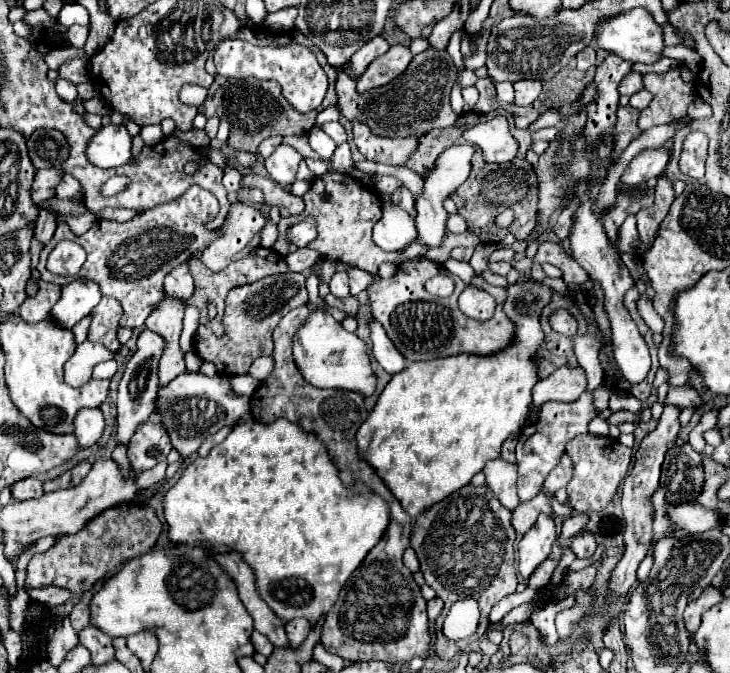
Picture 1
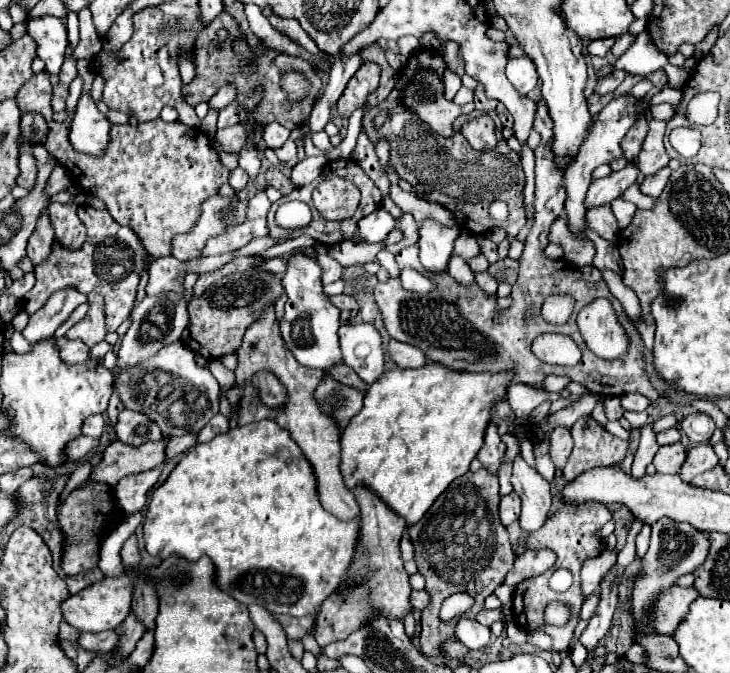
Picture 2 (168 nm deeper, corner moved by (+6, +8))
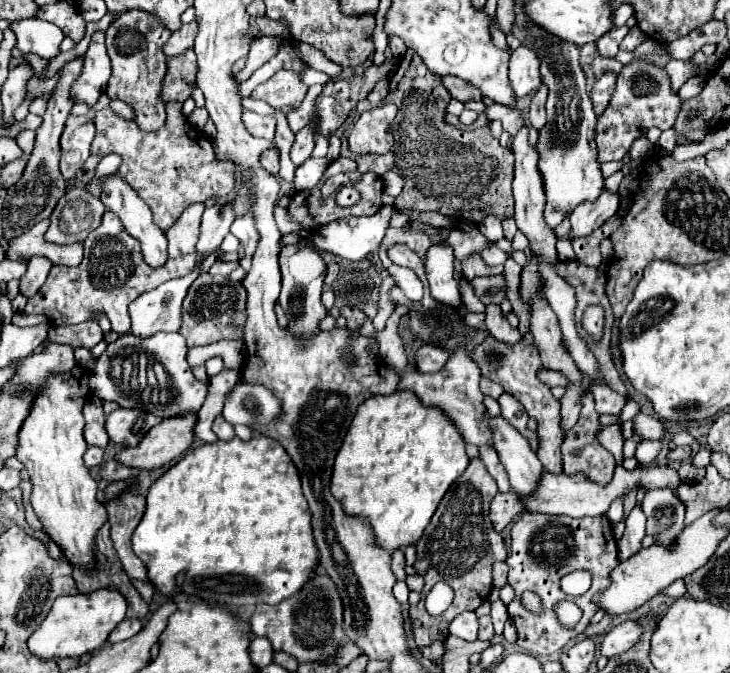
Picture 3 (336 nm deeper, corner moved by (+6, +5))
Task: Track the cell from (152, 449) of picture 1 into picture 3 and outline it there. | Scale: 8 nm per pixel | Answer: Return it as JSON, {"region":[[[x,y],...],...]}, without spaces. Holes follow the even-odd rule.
{"region":[[[115,409],[107,415],[105,429],[113,443],[123,447],[135,447],[141,437],[151,431],[157,423],[161,423],[161,417],[155,417],[147,411],[139,409]]]}

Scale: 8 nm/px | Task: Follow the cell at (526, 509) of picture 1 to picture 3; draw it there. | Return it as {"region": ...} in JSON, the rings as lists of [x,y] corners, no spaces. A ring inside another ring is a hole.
{"region":[[[513,491],[509,493],[497,493],[491,501],[491,523],[495,527],[497,533],[501,533],[515,517],[519,517],[525,511],[525,505],[521,501],[521,497]]]}

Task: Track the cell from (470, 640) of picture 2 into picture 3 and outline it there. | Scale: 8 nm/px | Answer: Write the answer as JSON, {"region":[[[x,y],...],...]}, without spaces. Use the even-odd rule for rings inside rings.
{"region":[[[461,613],[453,619],[453,623],[449,625],[449,633],[453,637],[465,639],[465,641],[475,641],[479,635],[479,621],[475,613]]]}

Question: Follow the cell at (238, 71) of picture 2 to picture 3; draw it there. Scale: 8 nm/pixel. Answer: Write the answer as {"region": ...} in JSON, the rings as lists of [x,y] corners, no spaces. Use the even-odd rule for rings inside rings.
{"region":[[[193,49],[185,51],[185,55],[173,57],[167,61],[167,77],[163,81],[163,95],[165,101],[185,101],[193,95],[195,79],[197,79],[197,55]]]}

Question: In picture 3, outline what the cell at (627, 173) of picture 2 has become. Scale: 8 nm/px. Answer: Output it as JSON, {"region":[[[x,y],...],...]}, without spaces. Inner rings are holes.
{"region":[[[603,189],[595,201],[579,203],[569,217],[569,221],[571,221],[569,239],[585,237],[585,235],[593,233],[597,227],[601,227],[609,217],[613,217],[617,213],[619,203],[621,203],[619,195],[609,189]]]}

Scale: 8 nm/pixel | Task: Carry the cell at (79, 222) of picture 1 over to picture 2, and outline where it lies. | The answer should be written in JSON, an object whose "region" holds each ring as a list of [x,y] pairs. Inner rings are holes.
{"region":[[[53,202],[49,206],[49,222],[55,230],[55,240],[69,250],[79,250],[87,240],[85,226],[77,216],[75,204],[59,204]]]}

